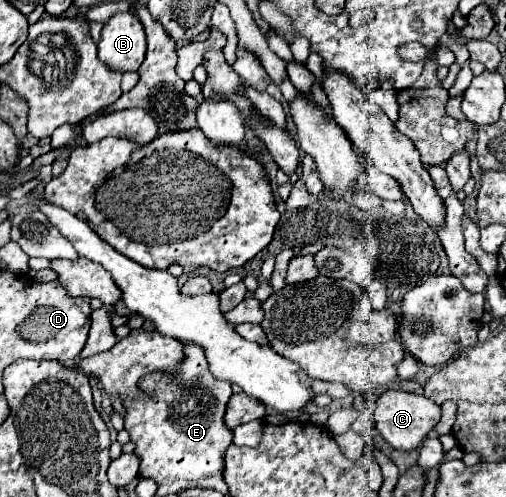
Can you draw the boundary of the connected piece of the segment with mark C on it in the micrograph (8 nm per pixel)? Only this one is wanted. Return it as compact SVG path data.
M387 389L383 395L377 399L377 409L375 409L375 425L381 433L381 437L395 449L411 451L421 445L425 435L435 427L435 423L441 419L441 407L429 401L423 395L413 395L405 393L399 389Z

